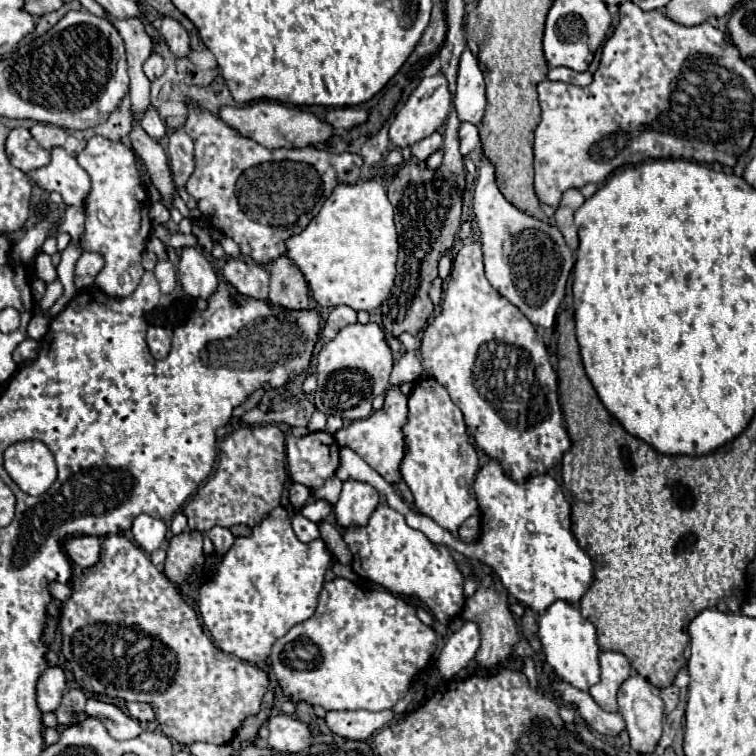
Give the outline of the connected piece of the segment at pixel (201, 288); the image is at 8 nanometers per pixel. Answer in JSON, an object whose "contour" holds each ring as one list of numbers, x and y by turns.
{"contour":[[185,247,177,269,179,269,179,281,183,285,183,291,195,299,209,299,219,287,219,277,213,265,197,249]]}

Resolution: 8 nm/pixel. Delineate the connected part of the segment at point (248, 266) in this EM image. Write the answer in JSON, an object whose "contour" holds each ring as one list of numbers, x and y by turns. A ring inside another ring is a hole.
{"contour":[[231,259,225,263,221,275,245,297,257,299,257,301,267,301,269,297,269,273,263,271,259,265,241,261,241,259]]}

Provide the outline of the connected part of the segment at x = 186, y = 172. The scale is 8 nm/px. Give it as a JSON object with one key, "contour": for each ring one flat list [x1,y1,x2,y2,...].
{"contour":[[177,129,169,137,167,154,171,171,173,171,173,181,175,181,177,188,183,187,187,183,187,179,195,171,193,141,191,141,191,137,183,129]]}

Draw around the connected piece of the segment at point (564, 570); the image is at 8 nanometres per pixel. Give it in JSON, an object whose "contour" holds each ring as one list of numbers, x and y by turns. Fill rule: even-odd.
{"contour":[[347,447,341,449,341,463,335,475,341,481,359,479,371,483,381,493,381,497,405,517,409,527,419,529,433,543,441,543,469,559,479,559,483,565,491,567,503,587,517,601,529,605,537,613,543,613,557,599,579,603,581,595,593,581,593,563,571,533,571,505,557,481,547,473,533,475,527,481,517,483,505,473,501,461,491,459,489,463,485,463,475,475,473,483,473,491,481,509,481,535,471,543,459,541,427,515,421,515,419,511,407,507,391,489,391,485]]}

